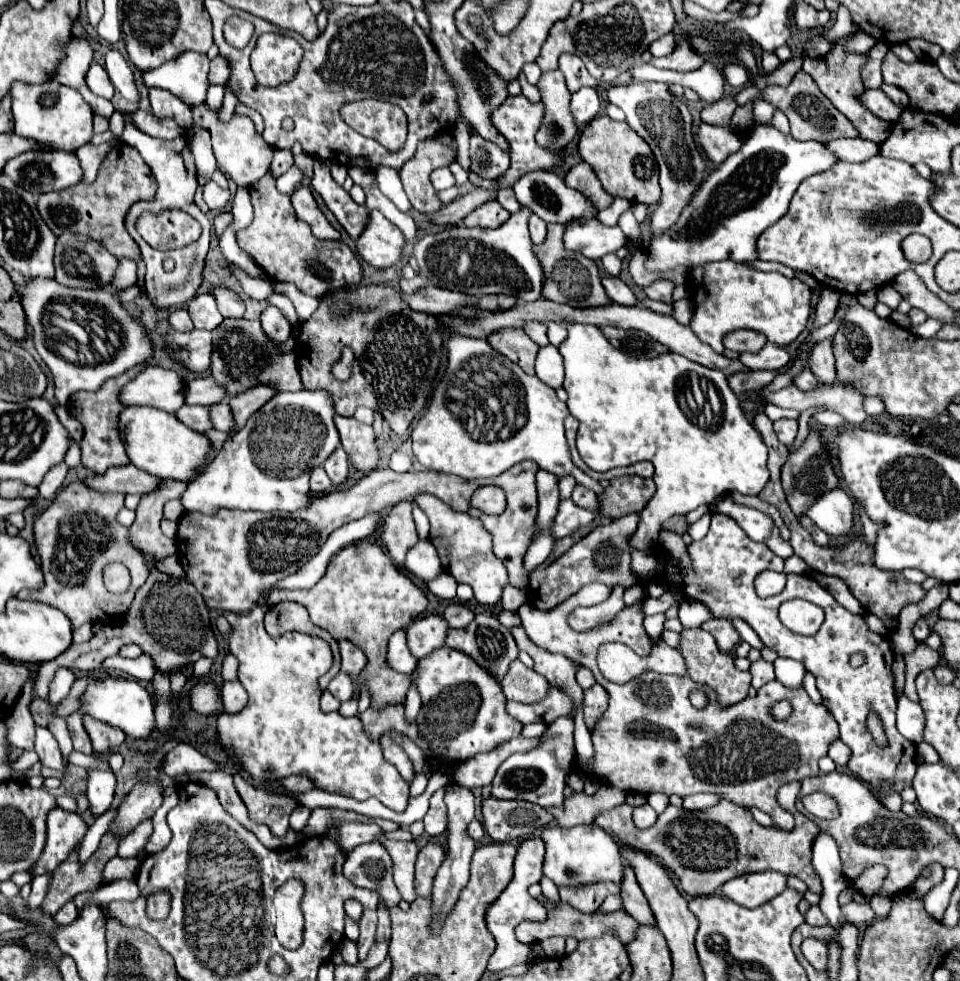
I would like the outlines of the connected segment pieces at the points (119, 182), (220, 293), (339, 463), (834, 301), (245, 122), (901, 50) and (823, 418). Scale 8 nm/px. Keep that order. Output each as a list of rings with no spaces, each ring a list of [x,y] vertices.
[[[112,149],[106,155],[96,181],[90,185],[80,183],[80,187],[84,187],[84,191],[80,191],[80,197],[76,193],[76,187],[64,189],[62,195],[60,191],[54,191],[38,197],[38,211],[52,233],[62,235],[68,229],[72,233],[92,235],[92,239],[104,243],[104,247],[118,259],[140,261],[140,247],[124,227],[124,217],[128,209],[138,201],[152,201],[156,195],[156,179],[152,179],[152,171],[140,159],[140,153],[136,149]]]
[[[220,287],[220,289],[214,289],[214,295],[216,295],[218,309],[224,317],[242,317],[244,315],[244,301],[234,291],[226,291],[224,287]]]
[[[342,447],[336,449],[336,455],[332,455],[332,457],[326,459],[324,469],[326,469],[326,473],[328,473],[328,477],[330,477],[330,481],[334,485],[340,485],[340,483],[346,481],[346,477],[348,477],[348,465],[350,465],[348,463],[348,455],[346,455],[346,451]]]
[[[824,287],[820,303],[816,305],[816,327],[822,327],[834,319],[836,305],[838,305],[838,293],[830,287]]]
[[[200,103],[200,105],[192,107],[192,119],[194,119],[196,127],[210,131],[218,167],[222,169],[222,173],[228,179],[232,179],[240,187],[248,187],[266,175],[266,171],[272,163],[272,147],[268,147],[264,143],[264,139],[254,131],[254,123],[250,117],[234,113],[232,119],[228,123],[224,123],[218,119],[218,111],[212,111],[208,107],[208,103]]]
[[[906,43],[894,45],[894,47],[892,47],[892,51],[898,55],[898,59],[902,59],[902,61],[906,61],[906,63],[916,63],[916,59],[918,59]]]
[[[831,411],[820,412],[813,415],[813,417],[825,427],[841,429],[846,425],[846,421],[841,415]]]

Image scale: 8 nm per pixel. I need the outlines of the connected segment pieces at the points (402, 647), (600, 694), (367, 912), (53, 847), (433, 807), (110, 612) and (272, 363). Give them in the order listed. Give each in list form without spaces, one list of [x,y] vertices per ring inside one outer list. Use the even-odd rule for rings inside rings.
[[[404,629],[396,631],[392,637],[390,637],[390,643],[388,643],[388,655],[386,655],[386,663],[390,669],[398,671],[398,673],[412,673],[414,667],[416,667],[416,659],[412,657],[412,653],[408,651],[406,647],[406,633]]]
[[[594,685],[590,689],[584,691],[584,719],[588,729],[594,727],[596,719],[600,717],[600,713],[604,713],[608,707],[608,693],[602,685]]]
[[[364,909],[362,917],[360,917],[360,939],[358,939],[358,955],[364,961],[368,957],[370,947],[376,943],[376,925],[378,925],[378,917],[376,917],[376,909]]]
[[[56,807],[48,813],[48,837],[44,851],[36,859],[30,869],[30,875],[46,875],[52,873],[60,863],[64,863],[76,847],[82,843],[88,831],[86,821],[78,813],[66,813],[64,809]]]
[[[439,789],[430,799],[430,809],[424,817],[424,829],[430,837],[444,833],[446,829],[446,805],[444,805],[444,789]]]
[[[82,481],[70,483],[66,489],[62,489],[56,499],[52,501],[52,505],[36,519],[34,523],[34,541],[38,547],[38,555],[40,555],[40,567],[44,573],[44,587],[40,589],[24,589],[18,593],[18,599],[32,599],[32,601],[40,601],[46,605],[52,605],[56,609],[60,609],[72,623],[72,629],[80,629],[84,623],[100,623],[100,625],[122,625],[124,615],[134,599],[134,591],[148,579],[148,573],[152,571],[152,565],[148,563],[146,555],[136,549],[130,539],[128,539],[128,527],[122,527],[116,521],[118,511],[124,507],[124,495],[120,493],[94,493],[92,489],[84,487]],[[110,563],[122,563],[128,567],[130,575],[132,575],[132,585],[126,593],[122,595],[112,595],[106,587],[104,587],[104,565]]]
[[[228,319],[228,327],[216,327],[212,331],[214,351],[212,351],[212,365],[210,377],[220,383],[228,397],[234,397],[242,391],[248,391],[256,385],[268,385],[276,391],[300,391],[300,367],[294,351],[282,353],[282,343],[272,341],[258,319]]]

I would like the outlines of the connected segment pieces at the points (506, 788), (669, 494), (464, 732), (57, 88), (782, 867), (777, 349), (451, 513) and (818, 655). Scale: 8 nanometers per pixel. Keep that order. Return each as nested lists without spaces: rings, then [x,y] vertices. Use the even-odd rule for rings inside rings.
[[[564,715],[556,721],[550,723],[546,735],[552,741],[546,741],[542,747],[530,751],[530,753],[516,753],[512,757],[508,757],[492,783],[492,797],[494,799],[526,799],[532,803],[538,803],[542,807],[564,807],[564,777],[568,773],[568,769],[572,769],[572,761],[574,761],[574,719],[572,715]]]
[[[568,325],[568,337],[560,345],[560,355],[564,357],[566,367],[566,381],[564,389],[568,393],[568,409],[570,413],[580,421],[576,447],[584,463],[594,471],[608,471],[614,467],[622,467],[626,463],[636,463],[642,459],[648,459],[654,463],[656,473],[656,495],[653,495],[642,511],[640,511],[640,525],[634,535],[628,537],[630,549],[650,549],[654,543],[658,543],[660,525],[670,519],[672,515],[688,515],[698,505],[710,505],[718,495],[730,493],[732,489],[744,493],[744,495],[758,495],[764,485],[768,483],[768,449],[758,435],[758,431],[750,425],[746,419],[740,399],[732,393],[732,389],[726,383],[726,377],[720,371],[708,369],[704,365],[698,365],[694,361],[688,361],[682,355],[666,353],[655,358],[636,357],[627,354],[622,349],[616,349],[604,333],[596,325]],[[686,373],[700,373],[700,375],[712,375],[712,381],[716,383],[716,389],[720,393],[722,403],[722,415],[720,421],[714,427],[700,427],[692,423],[678,407],[678,393],[676,393],[676,381],[680,375]]]
[[[440,647],[420,659],[416,683],[422,695],[422,711],[416,717],[420,735],[424,735],[446,765],[456,765],[476,753],[492,751],[522,733],[522,723],[506,711],[506,695],[500,681],[462,651]]]
[[[16,81],[10,89],[10,95],[12,95],[16,135],[34,139],[36,143],[52,147],[54,151],[68,151],[68,153],[74,153],[78,147],[90,143],[90,139],[94,137],[94,127],[92,127],[94,113],[76,89],[68,89],[58,81],[48,81],[42,85],[28,85]]]
[[[728,801],[702,811],[686,811],[668,805],[650,829],[634,827],[632,807],[628,805],[618,805],[612,811],[598,815],[594,823],[616,837],[620,845],[658,857],[670,871],[674,871],[684,893],[690,897],[714,895],[716,889],[734,877],[768,869],[794,875],[808,885],[808,891],[820,893],[820,879],[814,875],[810,865],[816,825],[802,813],[796,813],[796,825],[792,831],[762,827],[754,821],[750,811],[744,811]]]
[[[734,261],[692,267],[688,291],[696,305],[690,329],[700,341],[712,345],[712,349],[722,353],[722,339],[738,329],[754,329],[768,337],[768,343],[756,355],[756,369],[782,369],[790,361],[784,345],[790,345],[804,331],[810,315],[812,291],[804,281],[796,277],[788,279],[780,273],[754,271],[744,263]]]
[[[418,495],[416,503],[430,519],[430,541],[438,551],[442,567],[458,581],[474,589],[474,599],[484,605],[494,605],[502,597],[502,587],[508,583],[504,563],[492,551],[492,535],[478,519],[458,513],[434,495]]]
[[[714,513],[712,515],[712,525],[708,535],[702,541],[692,541],[686,545],[686,553],[690,557],[690,565],[682,567],[680,559],[676,559],[670,551],[662,549],[656,545],[656,557],[658,557],[658,567],[646,577],[638,577],[636,581],[640,585],[646,585],[650,581],[662,579],[666,583],[672,583],[676,587],[684,587],[688,591],[688,599],[694,599],[702,603],[704,607],[710,609],[714,617],[720,619],[742,619],[746,621],[762,639],[762,643],[770,649],[774,649],[780,657],[790,657],[794,661],[800,661],[808,671],[816,675],[818,691],[824,699],[826,709],[834,715],[834,719],[840,725],[840,739],[850,747],[852,757],[848,761],[848,769],[852,775],[858,779],[870,783],[878,793],[884,791],[882,783],[890,783],[890,789],[896,793],[902,793],[910,783],[916,773],[916,747],[910,743],[906,737],[900,735],[896,729],[896,693],[894,693],[894,675],[892,675],[892,647],[886,637],[872,633],[864,617],[852,615],[840,603],[832,599],[832,595],[822,589],[810,575],[788,575],[786,589],[772,597],[772,599],[760,599],[754,591],[754,577],[764,571],[782,571],[784,569],[784,559],[774,555],[764,543],[752,541],[734,519],[728,515]],[[788,599],[806,599],[814,605],[824,607],[826,619],[820,627],[818,633],[812,637],[804,637],[798,633],[788,631],[780,619],[778,619],[778,607],[782,601]],[[854,653],[862,653],[866,661],[860,667],[850,665],[850,657]],[[870,705],[876,705],[876,713],[880,715],[888,741],[890,745],[886,749],[876,747],[872,741],[872,735],[866,729],[866,715],[870,711]],[[906,755],[906,763],[902,763],[902,757]]]

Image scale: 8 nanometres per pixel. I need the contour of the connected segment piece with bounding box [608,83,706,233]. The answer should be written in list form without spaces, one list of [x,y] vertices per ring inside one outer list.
[[[668,83],[612,85],[608,89],[608,101],[626,113],[626,123],[634,127],[642,139],[648,141],[656,159],[660,161],[662,199],[660,205],[652,211],[652,233],[666,231],[678,219],[688,197],[692,197],[692,191],[696,191],[706,175],[704,159],[694,143],[690,111],[682,99],[678,99],[678,103],[674,101],[674,95],[668,91]]]

